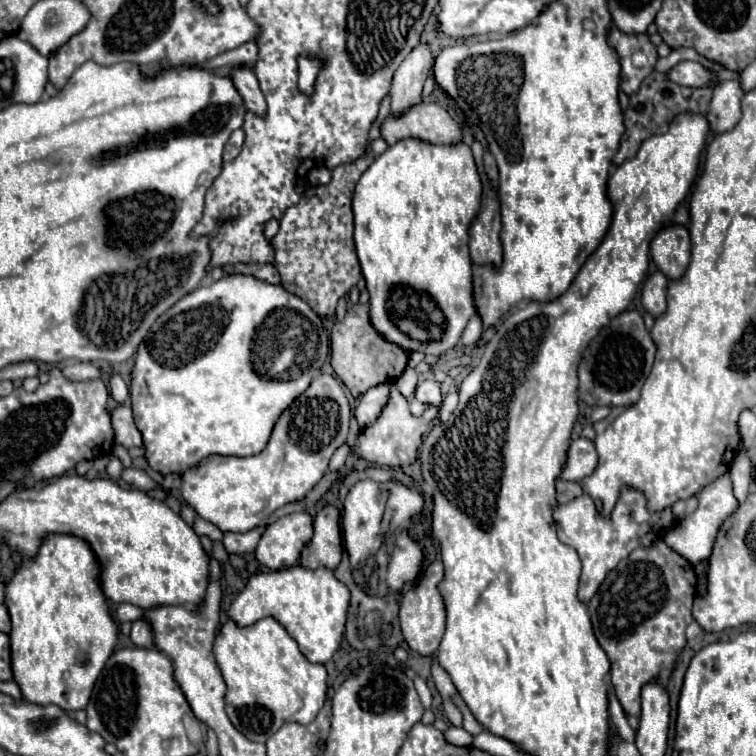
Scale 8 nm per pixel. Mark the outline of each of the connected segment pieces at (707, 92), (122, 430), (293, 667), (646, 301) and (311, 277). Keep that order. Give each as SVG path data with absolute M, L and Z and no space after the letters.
M652 72L648 78L644 78L644 82L640 84L640 90L636 94L630 94L630 104L624 112L624 126L626 132L622 136L620 142L620 150L614 156L614 164L622 164L628 158L634 158L640 144L660 132L666 132L668 122L680 114L680 112L698 112L698 114L706 114L708 106L712 100L712 86L704 86L704 88L686 88L686 86L678 86L674 82L670 82L666 78L666 74L662 72Z
M118 404L110 416L112 416L112 428L114 428L114 440L122 446L140 446L140 432L132 420L132 412L128 410L128 404Z
M264 618L248 628L238 628L228 620L216 636L214 658L228 688L228 718L252 742L266 742L284 722L310 724L326 702L326 668L310 664L274 618Z
M654 272L644 282L642 306L654 318L658 318L658 316L662 316L666 312L666 290L668 290L668 278L662 272Z
M362 156L352 164L344 164L332 170L332 182L326 186L312 186L306 190L302 200L288 208L286 214L280 220L280 232L272 238L272 246L276 252L276 270L280 272L282 286L290 292L302 298L316 314L320 316L334 316L336 302L350 292L350 288L360 278L360 264L354 248L354 216L352 216L352 196L356 182L360 180L362 172L372 164L372 156Z

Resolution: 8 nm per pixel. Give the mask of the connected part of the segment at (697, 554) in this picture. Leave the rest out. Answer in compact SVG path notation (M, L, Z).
M726 472L724 476L716 478L712 484L708 484L700 494L698 494L698 508L684 518L682 522L678 522L678 526L674 526L666 536L664 542L676 550L678 554L682 554L684 558L688 558L692 564L696 564L702 558L708 558L712 554L712 546L714 546L714 538L724 522L724 518L728 518L738 506L738 500L732 494L732 480L730 480L730 472Z

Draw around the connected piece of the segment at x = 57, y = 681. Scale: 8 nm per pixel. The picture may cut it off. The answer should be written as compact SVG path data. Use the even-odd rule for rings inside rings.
M48 534L38 552L8 580L4 604L12 620L12 672L28 702L56 704L66 712L86 708L94 682L118 642L118 624L108 610L100 574L100 562L86 540Z

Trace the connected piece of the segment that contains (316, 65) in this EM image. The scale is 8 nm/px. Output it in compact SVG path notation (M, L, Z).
M300 58L298 64L300 64L300 80L298 80L300 90L302 90L304 94L312 94L312 90L314 90L314 80L316 80L320 68L322 68L322 60L320 60L320 58L314 58L314 60L310 60L310 58Z

